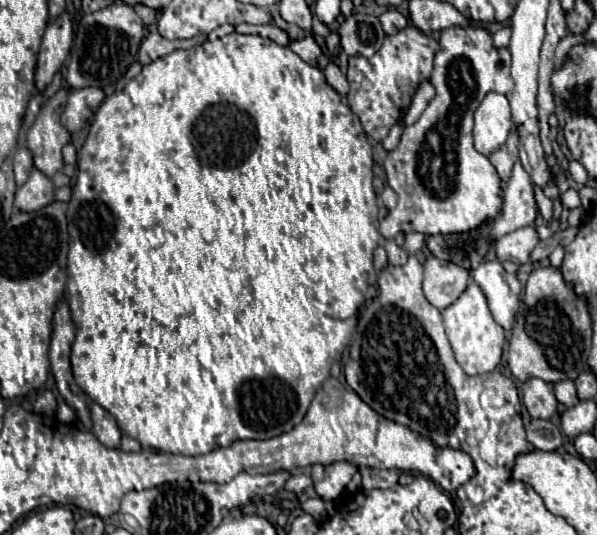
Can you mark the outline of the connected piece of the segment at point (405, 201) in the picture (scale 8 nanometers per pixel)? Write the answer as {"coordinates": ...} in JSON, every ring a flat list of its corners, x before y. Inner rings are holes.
{"coordinates":[[468,22,468,26,452,26,440,32,440,46,434,56,434,72,430,76,432,86,436,88,436,96,430,100,422,116,404,128,400,144,396,150,388,152,384,160,384,170,388,178,388,186,398,194,398,206,388,212,388,216,380,222,380,234,384,238,394,238,396,234,456,234,468,232,480,226,488,218,496,218,502,208,502,182,488,162,488,158,474,150,472,144,472,126,474,126,474,110,480,106,488,92,510,94,514,90,514,80,510,76,510,50,494,48,492,32,484,26]]}

